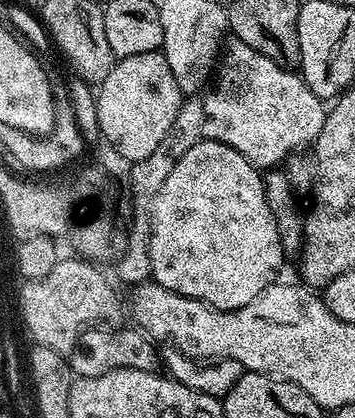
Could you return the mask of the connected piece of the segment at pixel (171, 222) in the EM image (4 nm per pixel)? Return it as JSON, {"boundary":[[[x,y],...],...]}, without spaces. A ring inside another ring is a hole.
{"boundary":[[[203,139],[189,148],[169,172],[168,179],[152,193],[148,201],[148,255],[151,259],[150,277],[153,284],[168,287],[168,291],[176,291],[176,295],[203,301],[213,309],[244,307],[244,303],[252,303],[260,291],[275,284],[279,280],[278,268],[282,265],[284,254],[280,235],[276,231],[276,219],[266,202],[262,179],[263,174],[252,163],[248,163],[240,151],[224,143]],[[218,229],[226,229],[226,245],[222,245],[224,249],[218,249],[222,241],[216,243],[214,231]]]}

